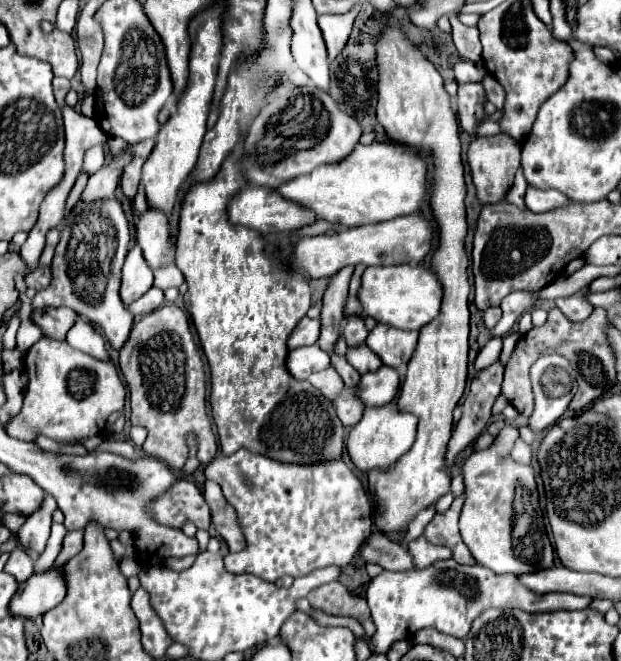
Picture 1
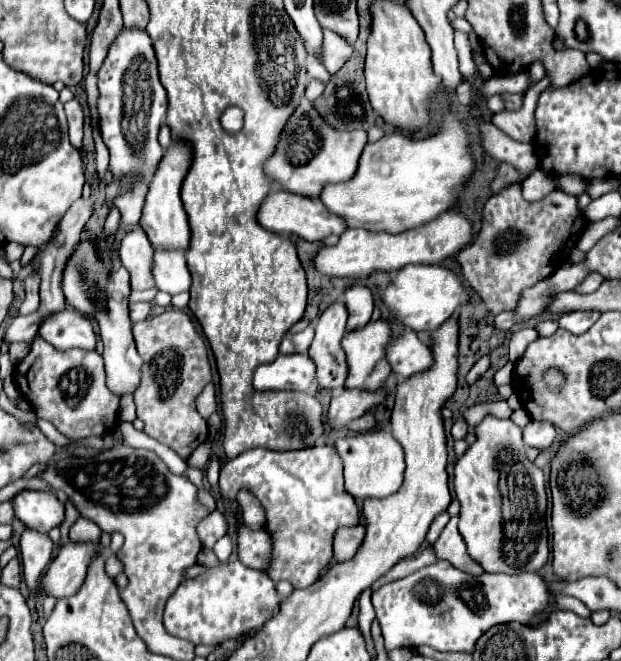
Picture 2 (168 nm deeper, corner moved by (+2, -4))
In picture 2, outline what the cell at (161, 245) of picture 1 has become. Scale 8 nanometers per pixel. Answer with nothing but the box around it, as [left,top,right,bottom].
[153,247,191,295]

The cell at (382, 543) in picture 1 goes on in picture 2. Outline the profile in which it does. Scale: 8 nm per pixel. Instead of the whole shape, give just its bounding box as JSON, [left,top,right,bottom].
[335,525,365,561]

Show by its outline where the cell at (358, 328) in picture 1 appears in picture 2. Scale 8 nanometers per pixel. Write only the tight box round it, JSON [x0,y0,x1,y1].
[345,285,375,331]

